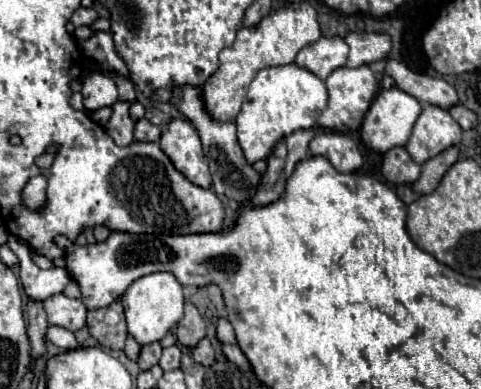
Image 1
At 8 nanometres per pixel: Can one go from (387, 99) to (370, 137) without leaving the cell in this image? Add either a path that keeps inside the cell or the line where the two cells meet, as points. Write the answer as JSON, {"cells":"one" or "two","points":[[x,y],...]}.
{"cells":"one","points":[[378,127],[369,131]]}

